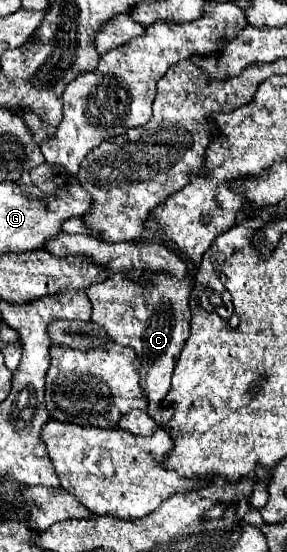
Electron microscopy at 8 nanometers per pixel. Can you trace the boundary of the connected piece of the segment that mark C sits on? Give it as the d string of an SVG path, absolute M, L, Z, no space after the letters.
M192 272L190 278L178 280L168 278L168 274L156 274L150 286L136 284L126 274L112 274L108 280L88 286L86 294L92 302L92 320L108 330L114 342L122 346L132 346L136 350L140 366L140 388L148 398L148 414L158 426L170 422L174 410L172 404L164 404L170 390L170 378L176 366L176 358L184 348L190 334L190 290L194 286Z

